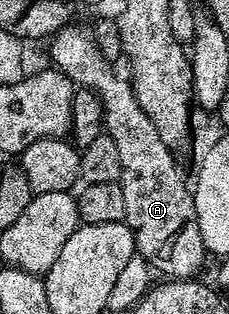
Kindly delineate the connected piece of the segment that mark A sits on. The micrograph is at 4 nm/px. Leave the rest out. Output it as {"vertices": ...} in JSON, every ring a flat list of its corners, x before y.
{"vertices":[[67,25,61,27,49,40,50,59,55,68,63,71,70,78,70,82,82,89,93,89,102,103,104,113,105,134,112,137,116,144,116,150,120,153,120,177,118,184,124,189,124,213,125,224,134,234,134,245,137,254,141,255,155,272,163,271,163,276,174,279,193,280,194,275,202,267,202,262,208,259,208,252,204,245,204,237,200,237,200,221,196,221,196,205,194,204,193,190,182,180,182,173,178,169,175,152,160,137,156,125,144,109,140,109,140,103,136,101,134,89,129,78,121,79,113,71,111,64,102,56,98,44,95,43,93,34,82,27]]}

